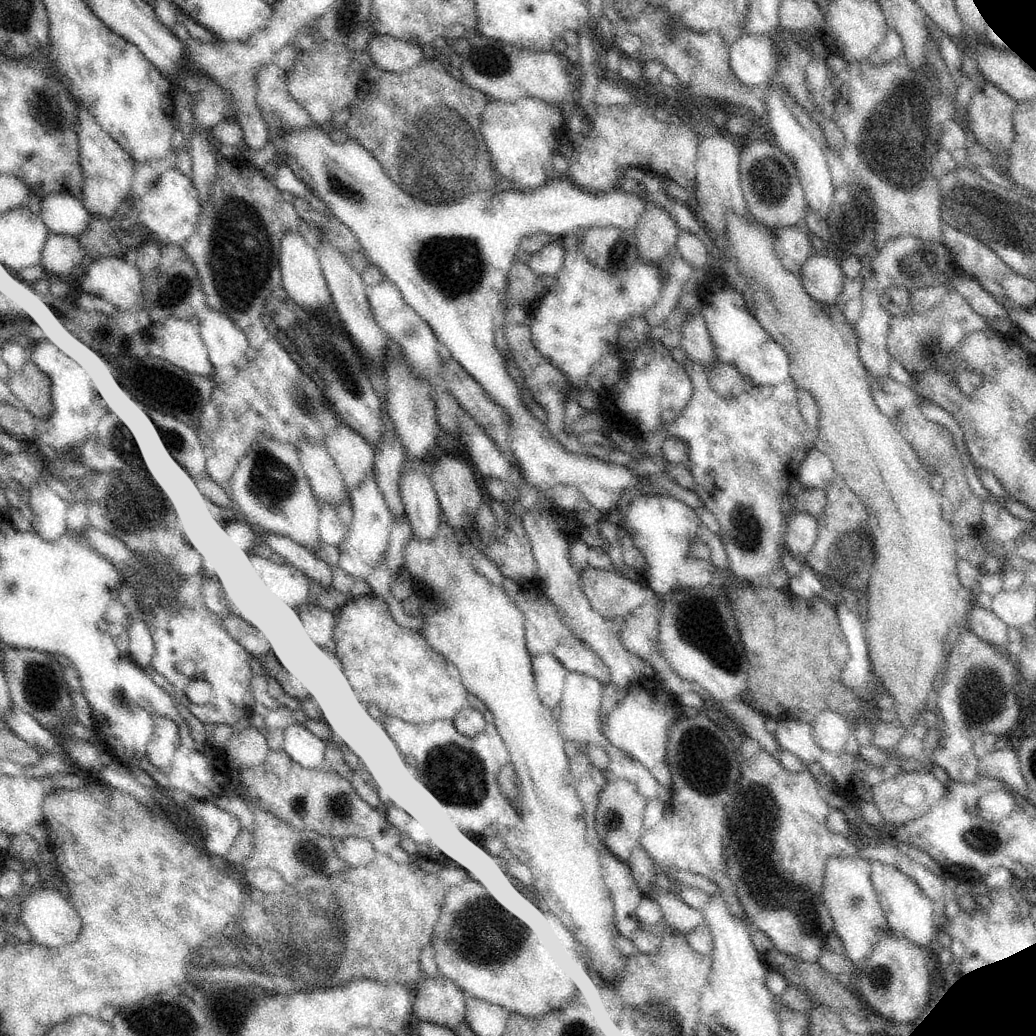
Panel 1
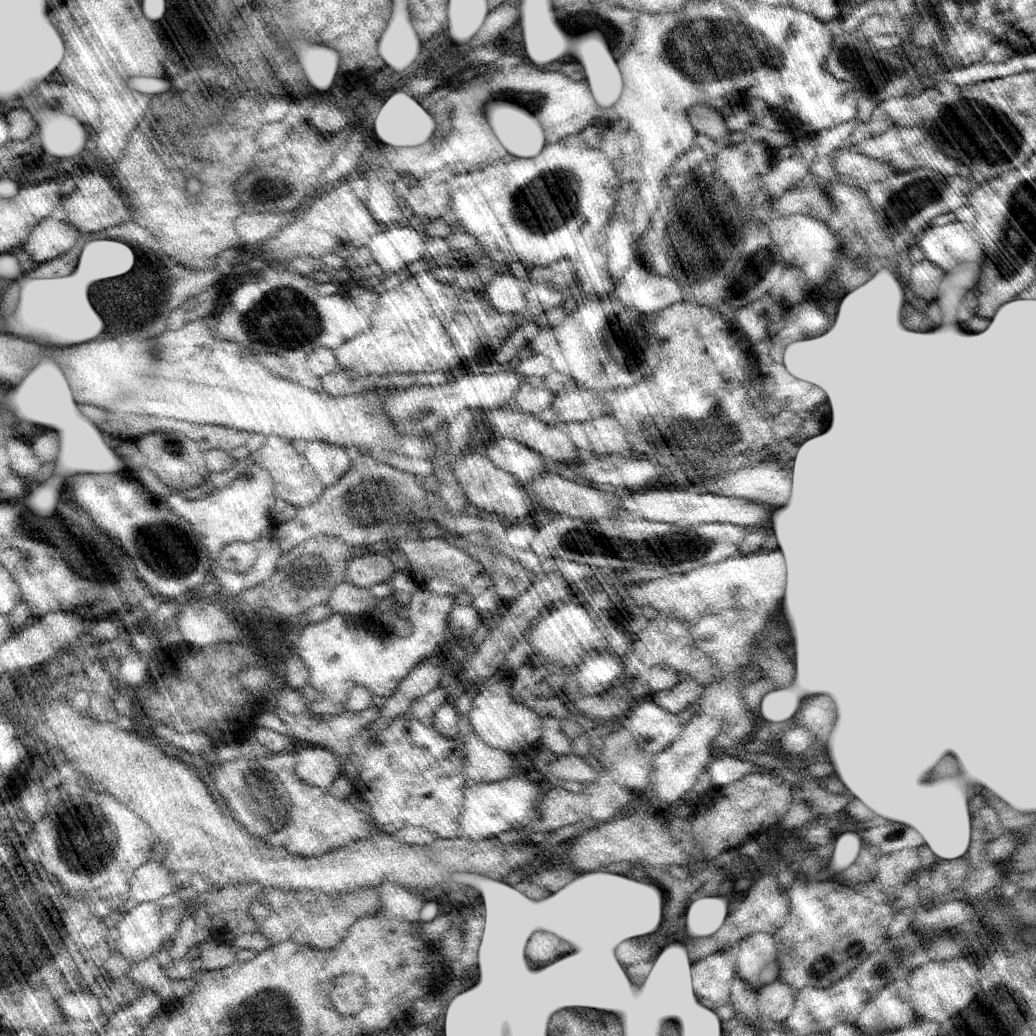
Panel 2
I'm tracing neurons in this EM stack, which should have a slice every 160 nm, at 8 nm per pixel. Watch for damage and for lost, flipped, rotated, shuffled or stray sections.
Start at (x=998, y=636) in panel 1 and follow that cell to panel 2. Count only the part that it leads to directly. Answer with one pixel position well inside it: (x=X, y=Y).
(x=152, y=882)

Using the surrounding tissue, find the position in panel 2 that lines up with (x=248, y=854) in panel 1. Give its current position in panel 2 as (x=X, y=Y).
(x=317, y=133)

